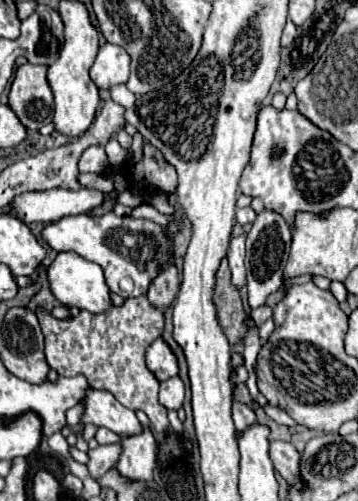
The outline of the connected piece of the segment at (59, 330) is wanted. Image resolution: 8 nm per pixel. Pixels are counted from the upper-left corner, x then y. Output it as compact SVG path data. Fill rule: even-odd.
M146 296L126 298L122 306L110 306L102 314L92 314L88 310L78 316L58 320L48 310L36 308L42 332L46 336L46 362L60 376L86 376L92 388L108 390L114 398L130 408L142 410L154 430L164 436L168 430L166 408L158 404L158 386L156 376L146 368L146 350L150 344L164 332L164 312L154 308Z

